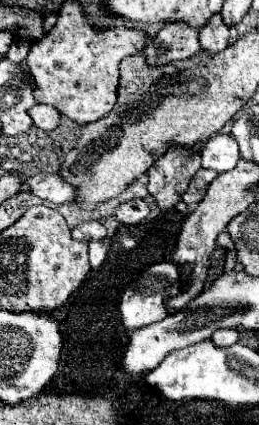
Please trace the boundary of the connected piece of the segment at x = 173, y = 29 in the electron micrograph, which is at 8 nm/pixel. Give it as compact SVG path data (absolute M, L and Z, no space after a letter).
M165 23L161 27L161 31L155 35L155 39L151 39L151 43L147 43L143 53L147 55L151 65L165 65L165 63L171 63L177 59L187 59L187 57L195 55L199 49L201 49L199 31L195 27L185 27L185 23Z

